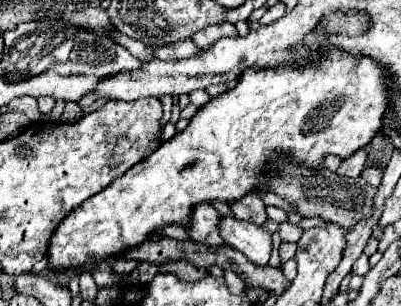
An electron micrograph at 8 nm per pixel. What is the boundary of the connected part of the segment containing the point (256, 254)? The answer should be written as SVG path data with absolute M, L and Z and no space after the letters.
M223 217L221 219L221 235L225 235L225 241L241 251L251 263L257 265L267 265L271 257L271 233L265 229L245 223L241 219L233 217Z

